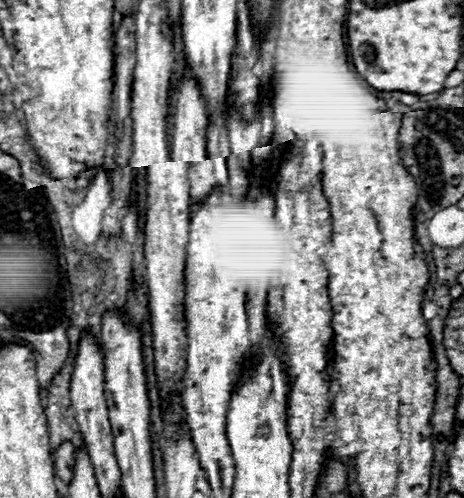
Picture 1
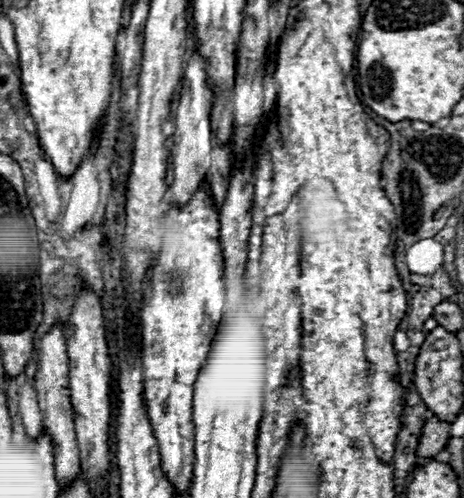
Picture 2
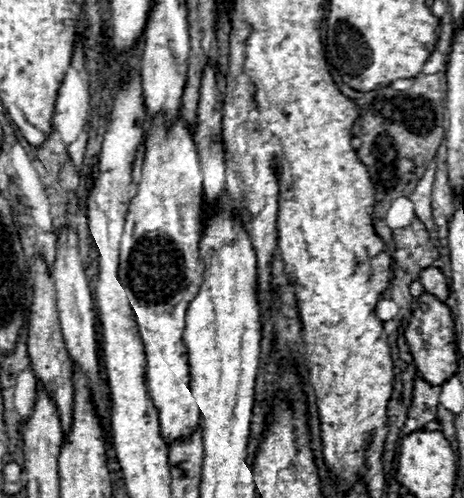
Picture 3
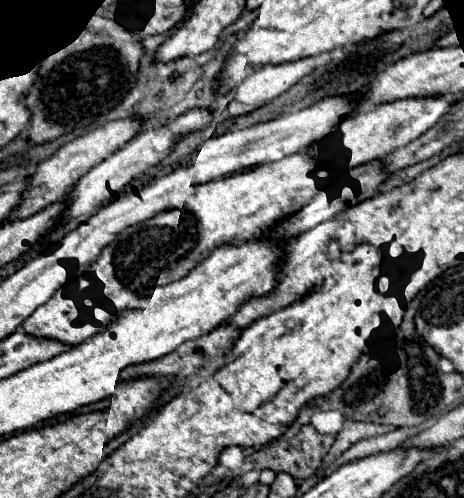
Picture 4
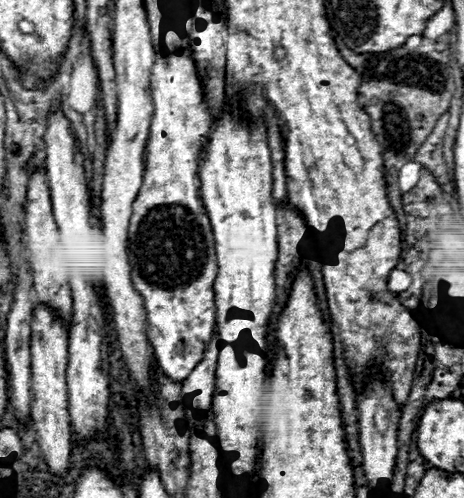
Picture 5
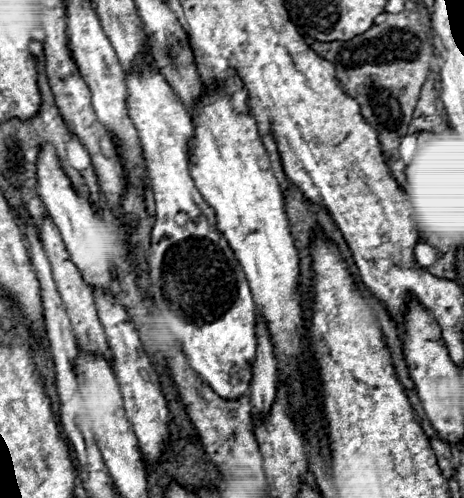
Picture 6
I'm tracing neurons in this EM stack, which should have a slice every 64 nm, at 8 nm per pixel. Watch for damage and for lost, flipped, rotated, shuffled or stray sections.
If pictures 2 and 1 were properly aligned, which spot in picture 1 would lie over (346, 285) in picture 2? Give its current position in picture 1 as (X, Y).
(372, 256)

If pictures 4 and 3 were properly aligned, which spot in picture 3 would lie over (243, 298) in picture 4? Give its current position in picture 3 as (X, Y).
(250, 225)

